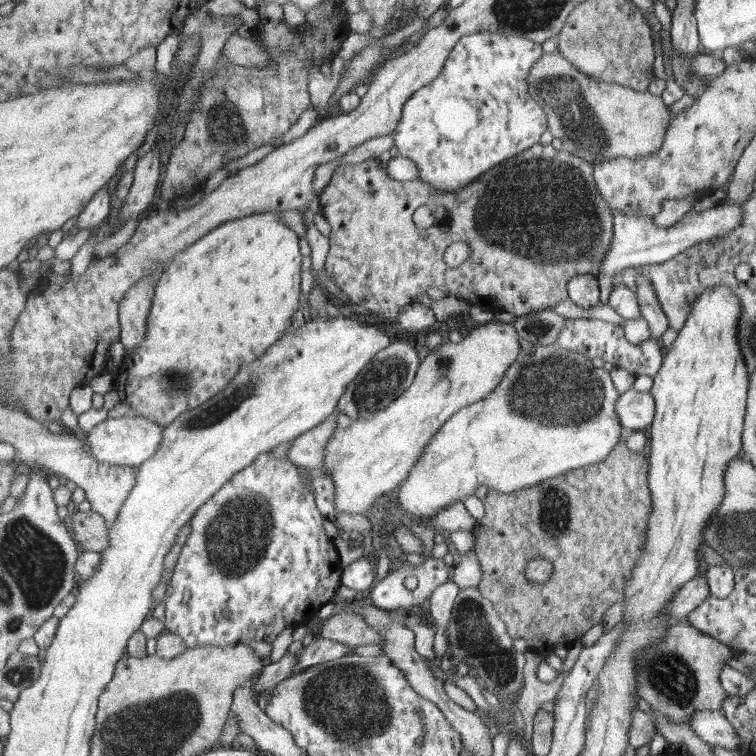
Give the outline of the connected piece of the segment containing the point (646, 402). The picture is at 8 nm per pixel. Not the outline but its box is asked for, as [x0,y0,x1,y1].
[617,389,656,432]

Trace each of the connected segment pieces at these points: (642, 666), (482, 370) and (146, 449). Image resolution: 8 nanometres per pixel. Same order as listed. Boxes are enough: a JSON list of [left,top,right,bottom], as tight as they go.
[[637,621,735,725],[323,322,524,514],[85,414,164,467]]

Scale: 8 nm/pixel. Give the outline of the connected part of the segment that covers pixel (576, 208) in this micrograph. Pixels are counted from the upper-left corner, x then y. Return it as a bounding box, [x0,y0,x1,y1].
[319,146,614,318]

